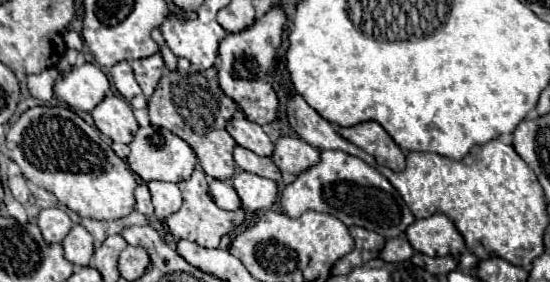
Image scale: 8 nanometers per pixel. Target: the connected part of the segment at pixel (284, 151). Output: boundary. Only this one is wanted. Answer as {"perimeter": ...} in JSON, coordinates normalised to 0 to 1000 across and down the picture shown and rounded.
{"perimeter":[[[505,489],[495,546],[498,582],[520,617],[549,617],[582,567],[582,532],[556,511],[549,489]]]}

